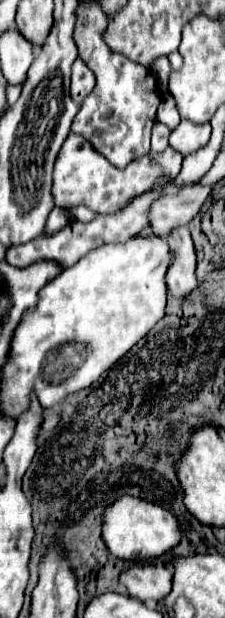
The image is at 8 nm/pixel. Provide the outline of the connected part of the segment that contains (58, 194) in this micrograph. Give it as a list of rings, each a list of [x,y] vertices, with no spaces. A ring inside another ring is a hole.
[[[71,133],[61,149],[61,157],[57,157],[57,165],[53,173],[55,205],[61,209],[69,209],[73,205],[87,205],[99,215],[119,211],[129,199],[147,191],[157,177],[161,175],[177,177],[181,169],[181,159],[183,159],[181,153],[167,147],[167,151],[159,155],[147,153],[145,157],[133,161],[133,165],[127,165],[125,169],[117,169],[115,165],[109,165],[109,161],[105,161],[105,157],[101,157],[101,153],[97,153],[93,145],[89,145],[89,141]]]

